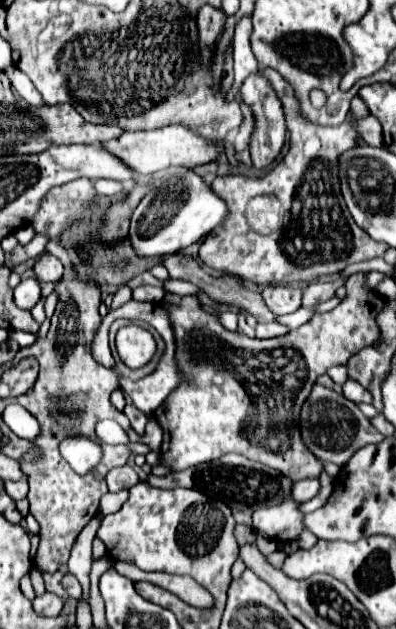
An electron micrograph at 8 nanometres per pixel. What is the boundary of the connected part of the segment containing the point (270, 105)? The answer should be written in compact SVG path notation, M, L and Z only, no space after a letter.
M255 73L245 81L241 101L245 105L249 105L249 109L253 111L253 119L255 119L255 129L253 129L253 135L251 135L251 141L249 141L251 161L257 169L263 169L263 167L267 167L269 163L273 163L277 159L277 155L281 153L281 149L285 145L287 123L285 123L283 107L281 107L277 95L273 93L273 87L267 83L267 79L263 79L261 73Z

